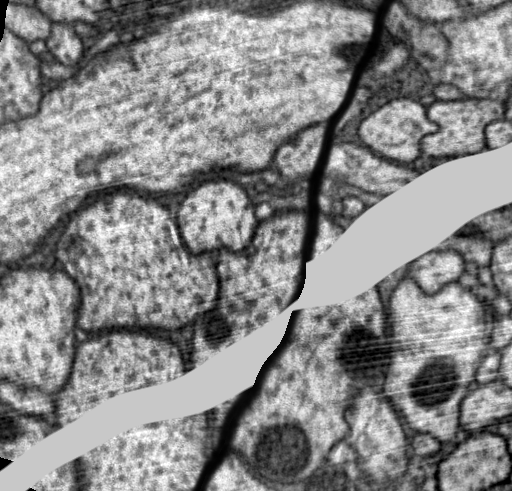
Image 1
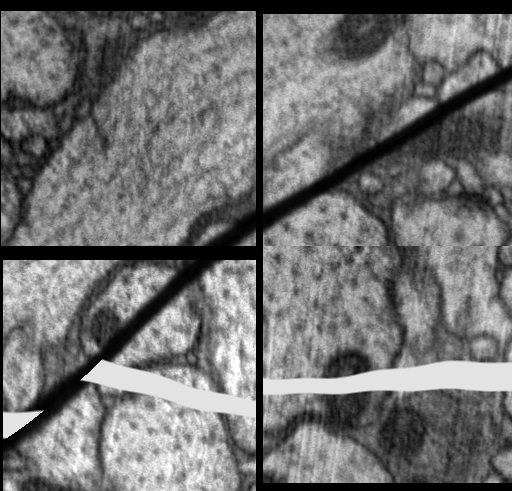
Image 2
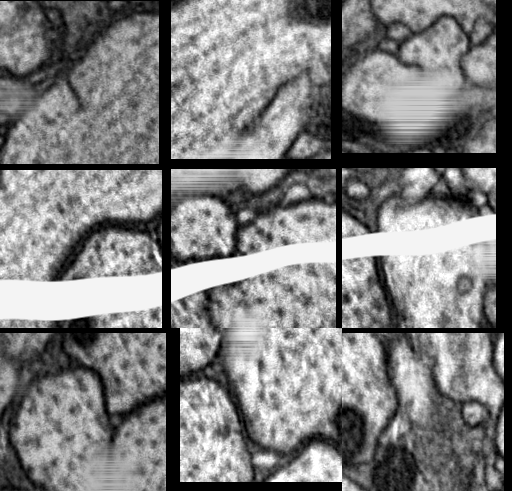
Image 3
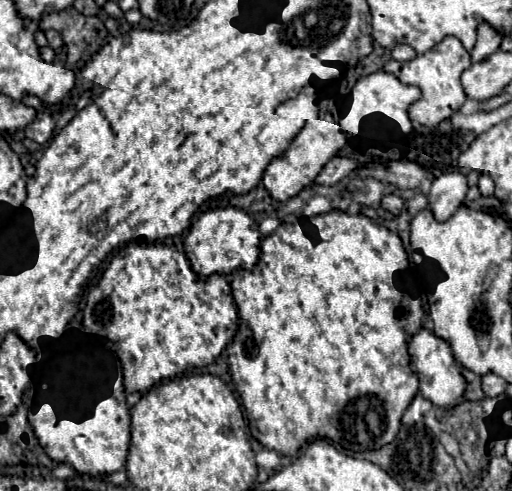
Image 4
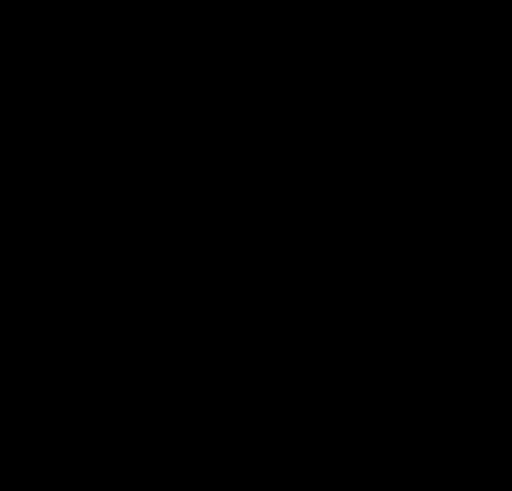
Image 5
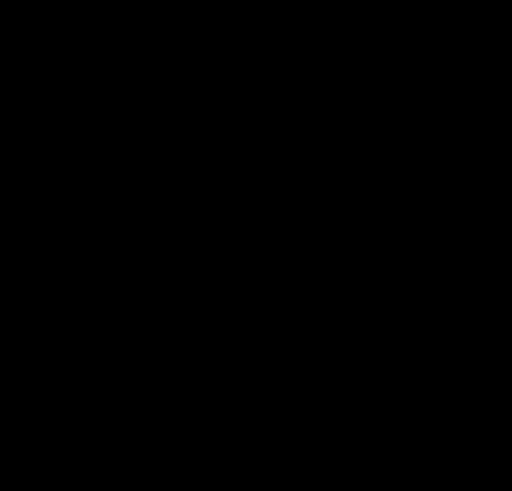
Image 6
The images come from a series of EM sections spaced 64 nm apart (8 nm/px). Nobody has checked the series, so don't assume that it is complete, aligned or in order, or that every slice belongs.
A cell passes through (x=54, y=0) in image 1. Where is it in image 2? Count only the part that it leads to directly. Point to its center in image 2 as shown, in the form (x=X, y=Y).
(x=16, y=45)

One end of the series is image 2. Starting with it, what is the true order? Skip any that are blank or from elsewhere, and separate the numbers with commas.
2, 3, 4, 1

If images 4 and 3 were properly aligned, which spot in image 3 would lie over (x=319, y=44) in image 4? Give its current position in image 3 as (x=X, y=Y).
(x=321, y=22)

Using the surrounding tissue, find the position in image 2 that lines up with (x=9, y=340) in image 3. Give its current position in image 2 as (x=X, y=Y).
(x=27, y=334)

